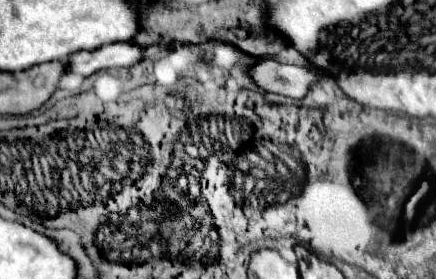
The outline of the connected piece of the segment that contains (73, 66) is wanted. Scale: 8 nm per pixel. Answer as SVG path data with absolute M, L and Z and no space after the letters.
M115 42L115 44L107 44L91 52L71 54L65 70L87 78L99 70L133 66L141 60L141 56L143 56L143 48L135 46L133 42Z

